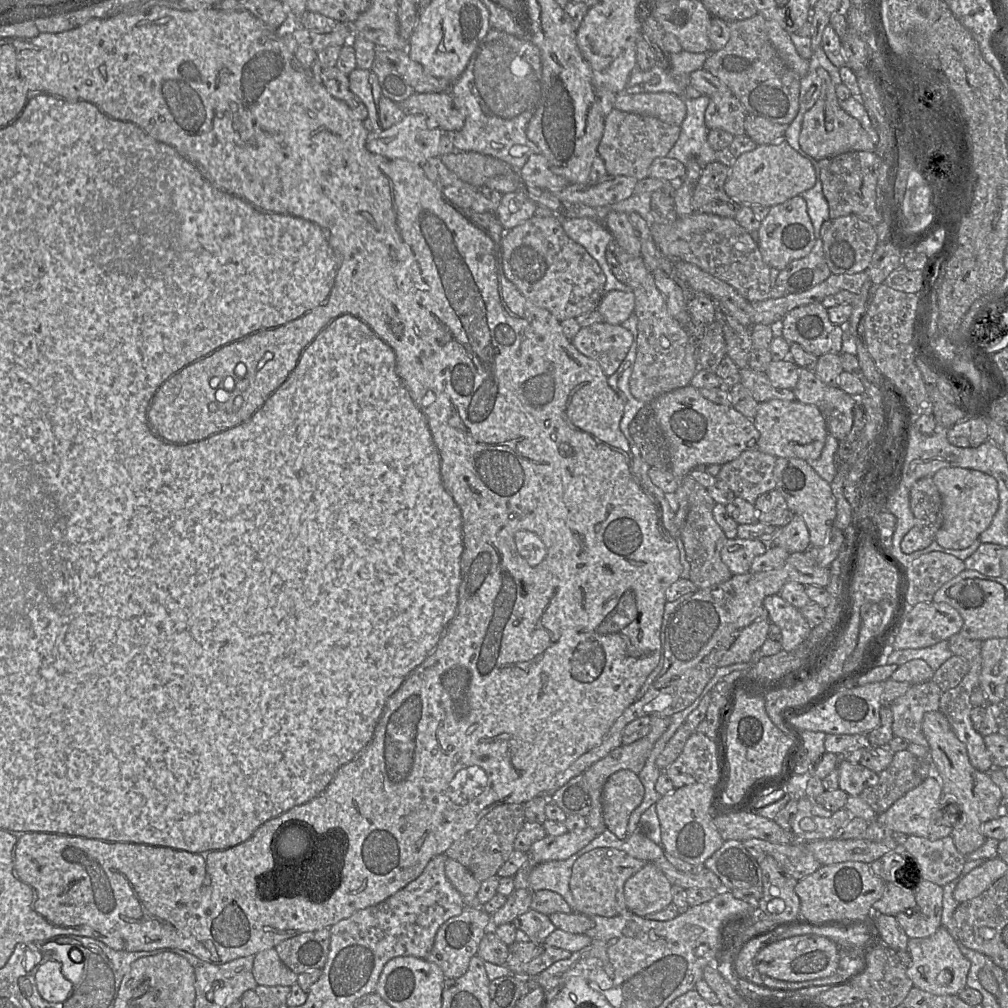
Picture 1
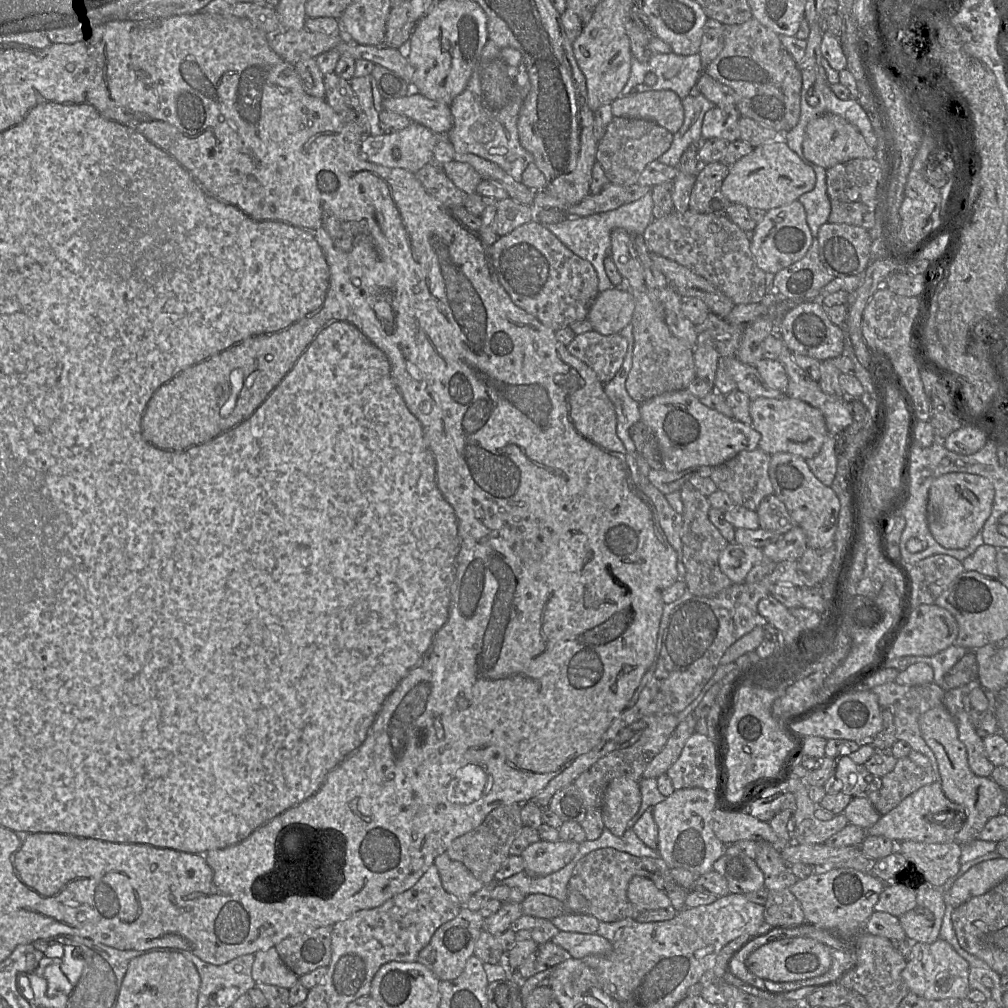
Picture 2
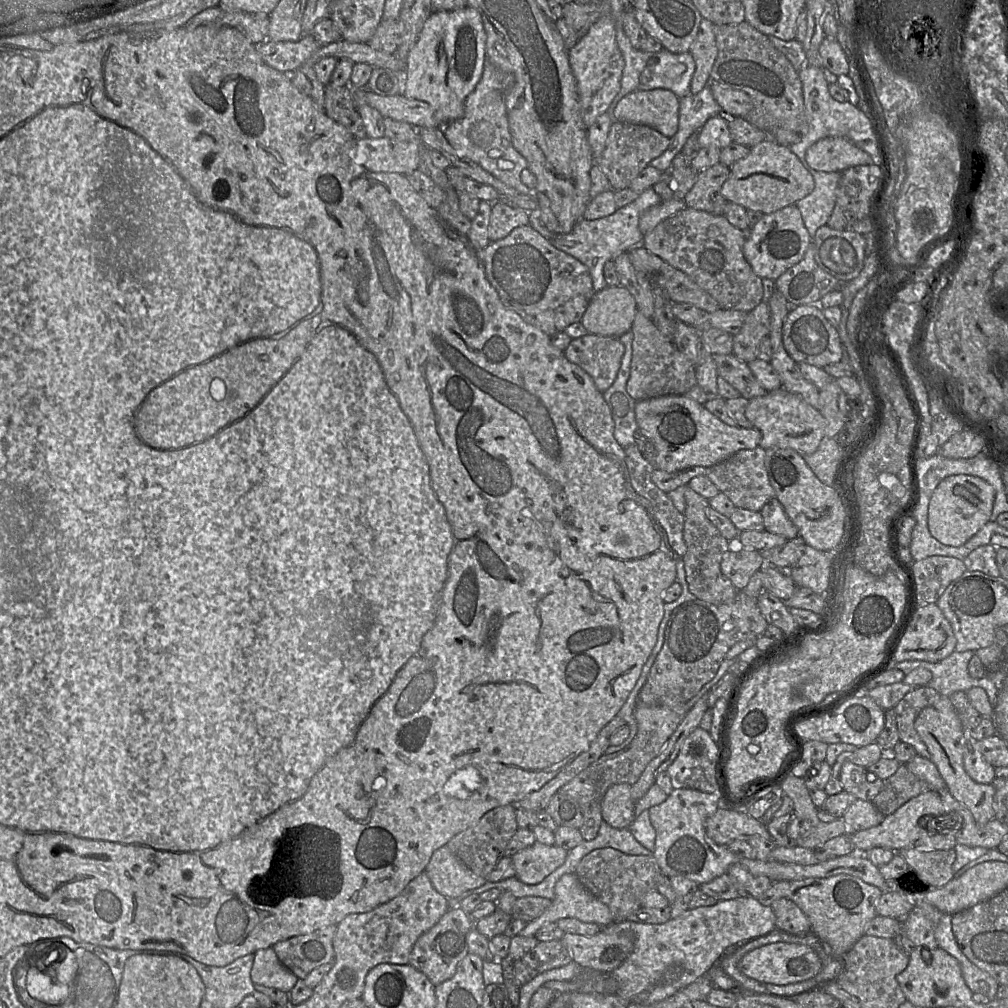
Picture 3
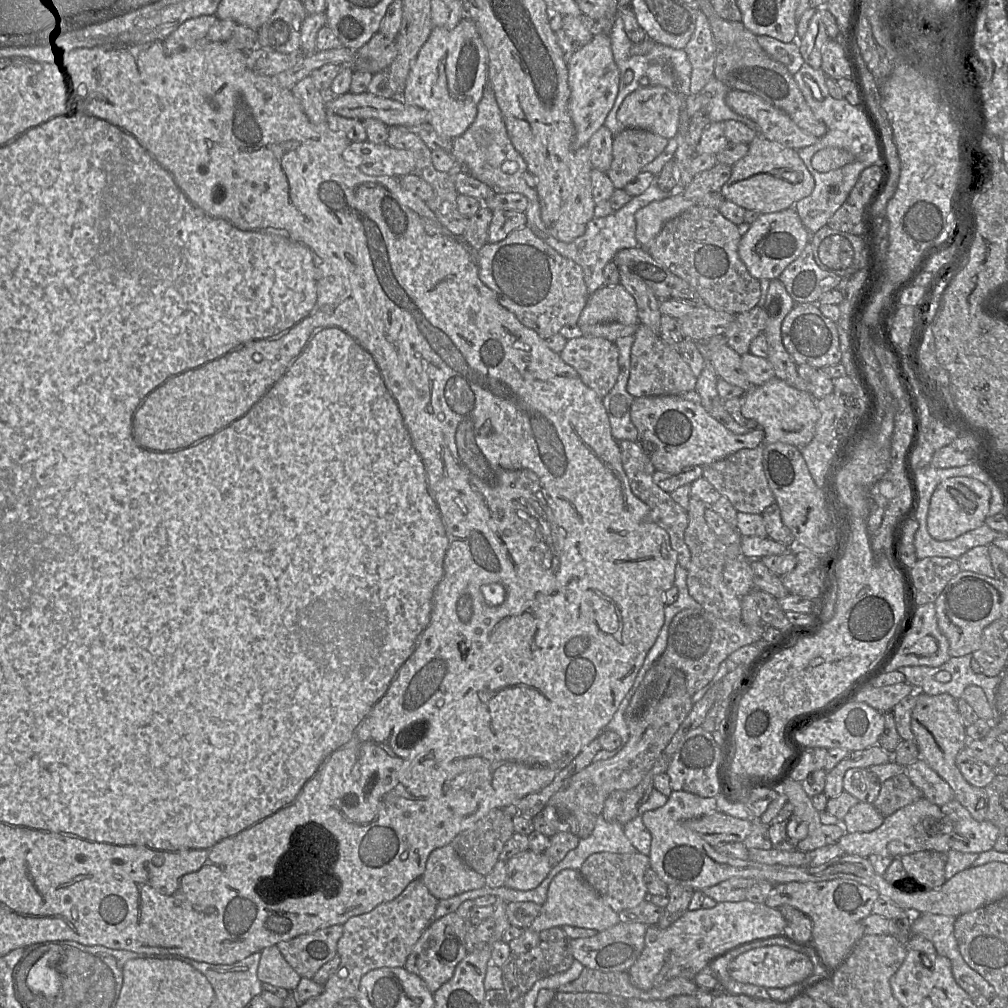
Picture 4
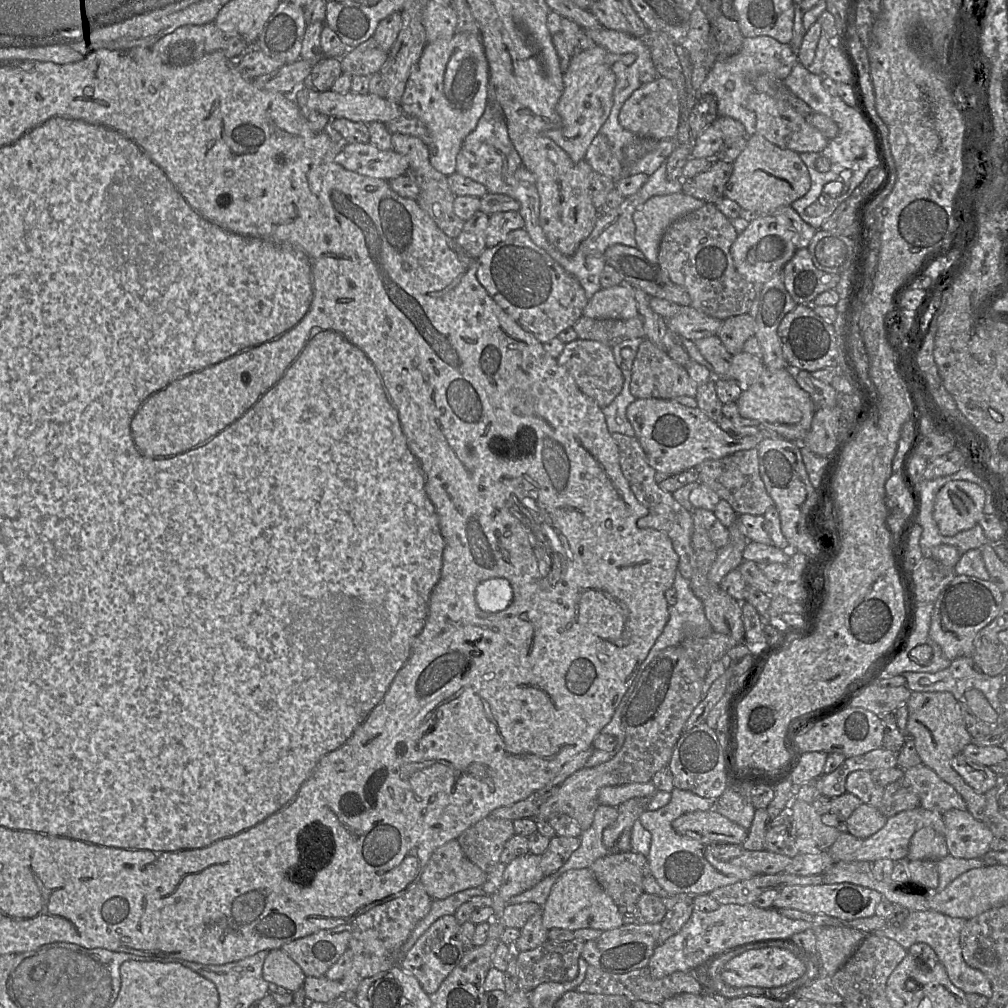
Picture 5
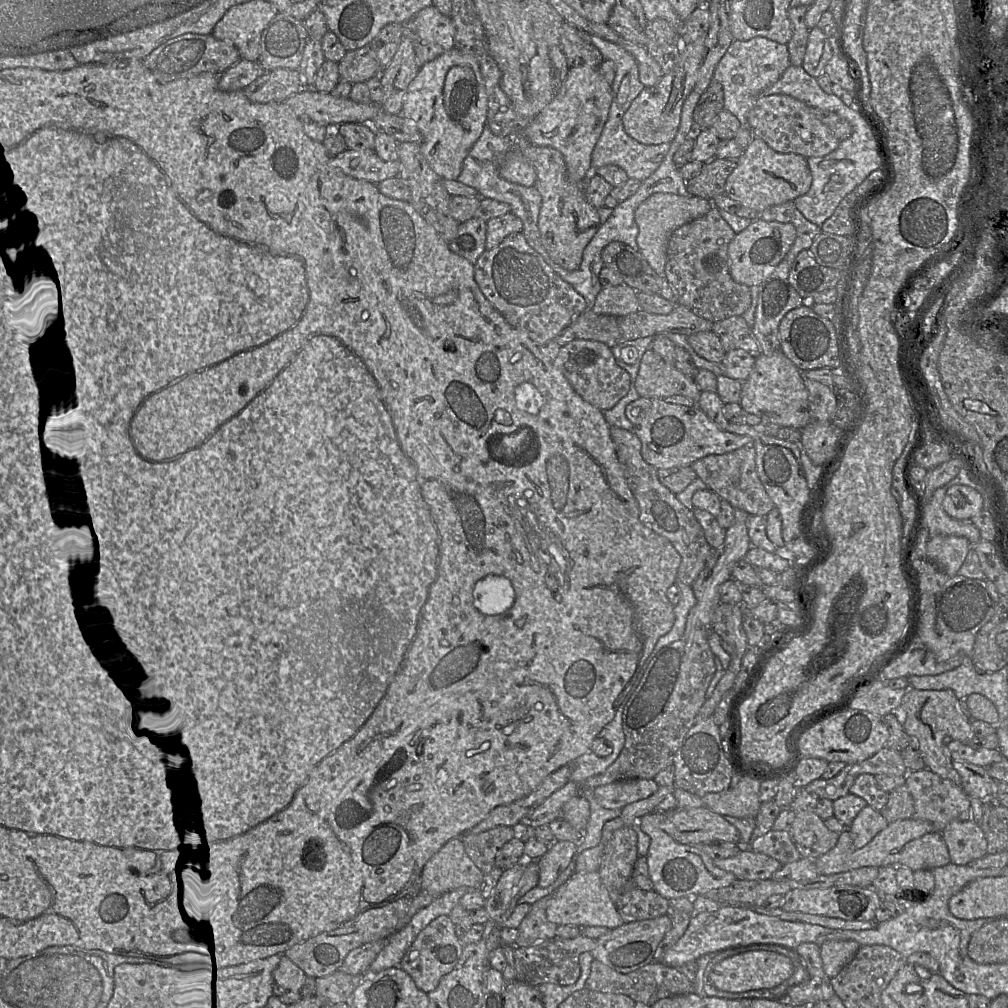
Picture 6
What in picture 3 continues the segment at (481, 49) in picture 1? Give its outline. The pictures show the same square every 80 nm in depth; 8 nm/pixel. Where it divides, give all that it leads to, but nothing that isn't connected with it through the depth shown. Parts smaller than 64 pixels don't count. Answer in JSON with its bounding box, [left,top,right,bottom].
[442,55,534,195]

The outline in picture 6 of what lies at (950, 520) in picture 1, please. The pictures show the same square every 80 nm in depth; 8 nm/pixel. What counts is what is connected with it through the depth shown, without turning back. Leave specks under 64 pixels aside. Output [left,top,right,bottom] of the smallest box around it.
[943,485,983,519]

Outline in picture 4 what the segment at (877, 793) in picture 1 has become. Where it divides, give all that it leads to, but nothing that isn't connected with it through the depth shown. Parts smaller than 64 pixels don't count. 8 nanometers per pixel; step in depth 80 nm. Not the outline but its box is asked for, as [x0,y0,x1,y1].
[873,772,922,817]

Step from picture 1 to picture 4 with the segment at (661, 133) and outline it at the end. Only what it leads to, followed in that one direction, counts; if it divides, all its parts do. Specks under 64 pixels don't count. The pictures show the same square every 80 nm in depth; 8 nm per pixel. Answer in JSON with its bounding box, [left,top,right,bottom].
[606,128,668,189]

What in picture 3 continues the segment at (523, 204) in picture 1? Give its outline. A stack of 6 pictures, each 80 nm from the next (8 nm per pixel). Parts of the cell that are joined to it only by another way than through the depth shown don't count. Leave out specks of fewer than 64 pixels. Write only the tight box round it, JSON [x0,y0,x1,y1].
[489,200,529,242]

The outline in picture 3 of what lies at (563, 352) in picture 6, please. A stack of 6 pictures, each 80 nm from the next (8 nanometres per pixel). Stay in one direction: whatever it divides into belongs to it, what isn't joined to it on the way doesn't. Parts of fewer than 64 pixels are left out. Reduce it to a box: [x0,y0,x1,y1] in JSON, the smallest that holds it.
[563,334,625,393]

